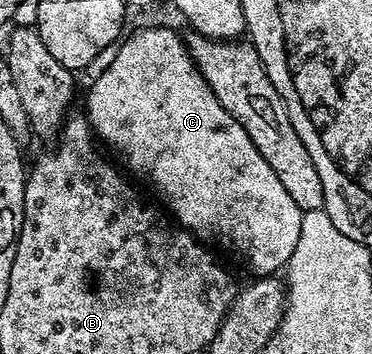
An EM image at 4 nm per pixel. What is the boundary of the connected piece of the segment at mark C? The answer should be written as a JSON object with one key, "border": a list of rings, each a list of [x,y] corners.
{"border":[[[147,27],[129,35],[119,43],[113,65],[94,79],[87,91],[85,114],[91,130],[127,162],[128,172],[136,171],[155,186],[170,218],[196,239],[208,245],[220,243],[232,247],[247,258],[256,276],[271,277],[282,272],[301,237],[304,212],[297,201],[277,181],[277,173],[269,169],[269,161],[257,153],[257,145],[249,141],[249,133],[213,97],[213,89],[201,77],[181,35],[179,39],[178,33],[167,27]]]}

